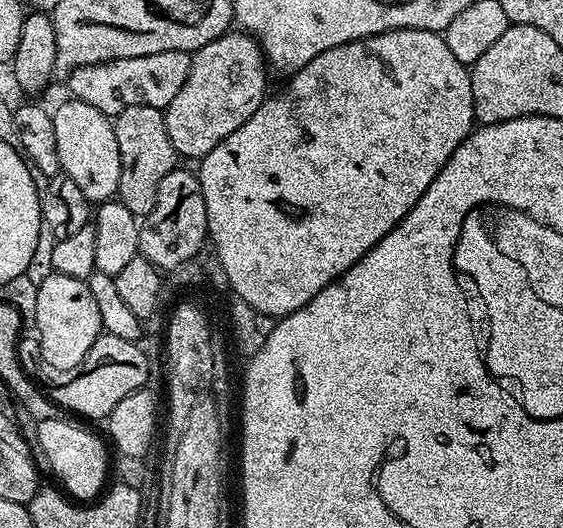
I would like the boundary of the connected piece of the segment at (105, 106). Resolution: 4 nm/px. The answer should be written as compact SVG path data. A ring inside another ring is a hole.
M165 50L161 54L145 54L137 58L121 58L110 60L104 64L90 64L84 68L74 68L70 76L66 77L65 84L72 97L89 106L93 110L101 110L106 116L114 117L121 114L129 106L153 106L154 108L167 109L169 102L177 98L177 90L185 86L185 78L189 78L189 66L191 65L192 53L181 50Z

